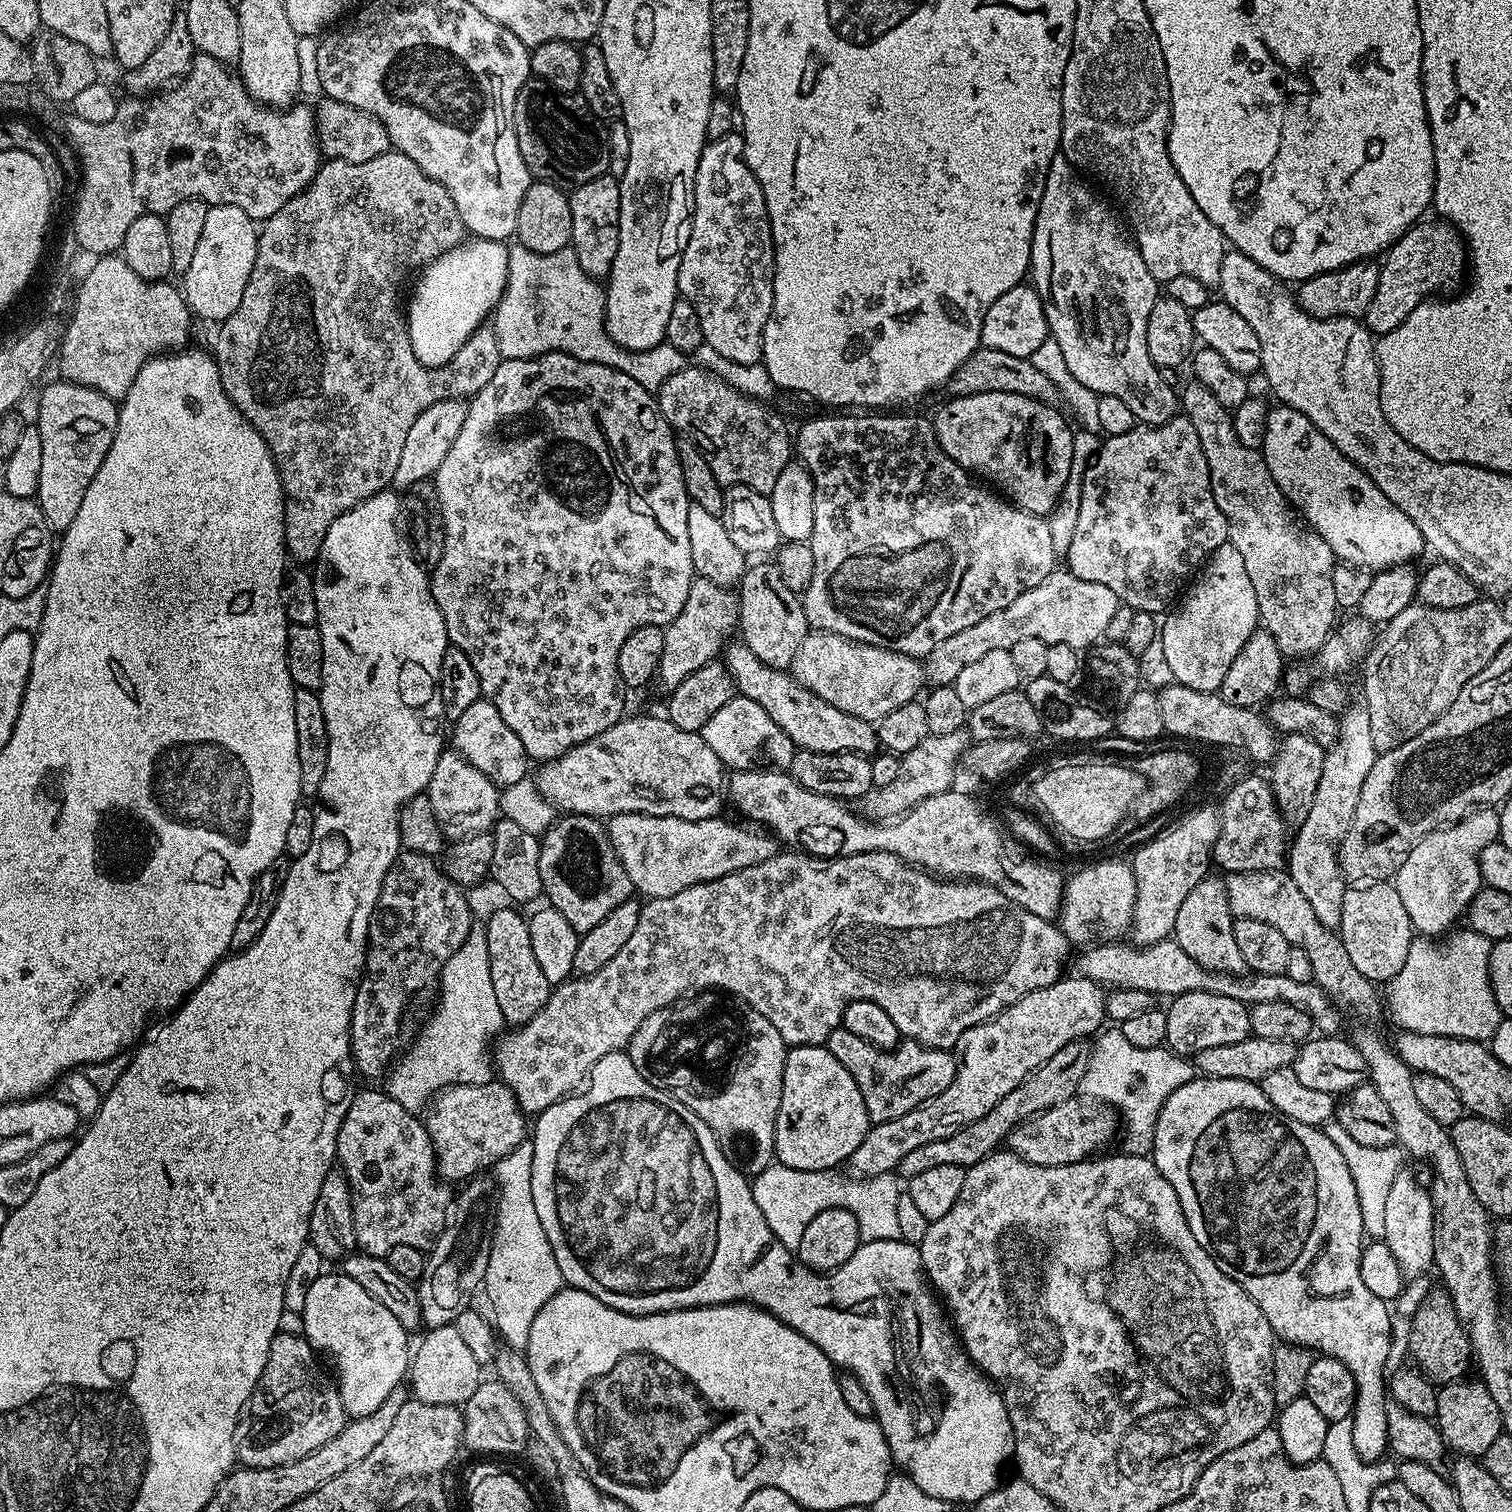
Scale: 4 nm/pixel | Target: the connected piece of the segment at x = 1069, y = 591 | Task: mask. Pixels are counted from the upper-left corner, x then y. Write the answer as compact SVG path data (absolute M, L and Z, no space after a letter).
M1054 570L1034 590L1026 590L1026 594L1018 594L1006 610L998 610L994 614L986 614L982 622L974 622L974 626L966 626L966 630L958 630L946 642L938 642L934 650L926 658L926 680L932 686L955 685L958 673L970 662L982 658L989 650L1011 650L1014 642L1026 638L1042 638L1048 645L1066 642L1066 646L1074 646L1088 650L1103 637L1110 618L1122 606L1120 600L1110 590L1110 586L1102 586L1098 582L1086 582L1075 576L1071 570Z

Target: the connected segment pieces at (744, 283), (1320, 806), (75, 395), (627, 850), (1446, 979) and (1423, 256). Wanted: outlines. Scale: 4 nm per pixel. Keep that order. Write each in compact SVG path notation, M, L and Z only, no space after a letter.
M734 130L717 140L708 140L700 155L694 182L692 225L686 250L682 250L682 262L678 266L678 293L690 302L690 306L694 306L694 310L698 310L704 343L714 346L722 358L743 364L761 363L762 338L774 306L775 273L776 245L766 210L766 198L744 157L743 135Z
M1362 702L1353 703L1344 709L1338 717L1340 721L1340 737L1334 746L1327 749L1322 762L1322 778L1318 778L1318 786L1314 790L1314 802L1310 806L1310 814L1298 826L1300 832L1291 839L1286 861L1286 871L1294 878L1298 890L1302 890L1314 914L1318 914L1318 922L1322 926L1336 930L1342 922L1342 898L1346 881L1340 871L1340 844L1350 830L1350 822L1354 818L1354 810L1358 810L1358 794L1362 794L1362 782L1366 782L1366 774L1370 774L1370 766L1374 766L1377 758L1374 738L1370 735L1370 714L1368 707Z
M63 378L57 381L41 390L40 405L36 408L34 426L42 438L42 470L34 499L49 528L62 534L74 522L74 514L78 514L82 498L86 498L86 486L98 474L98 466L102 466L110 442L114 442L118 404L93 388L71 384Z
M631 812L607 817L606 827L626 874L630 874L633 889L641 897L657 900L670 898L690 886L746 870L746 866L758 866L776 855L778 844L771 835L760 830L747 832L724 819L715 816L705 820L687 820Z
M1464 926L1453 931L1444 942L1441 948L1431 948L1428 942L1421 948L1419 943L1412 943L1402 970L1387 981L1387 1011L1388 1008L1392 1011L1395 1027L1406 1032L1491 1041L1502 1019L1488 969L1494 941Z
M1440 218L1433 221L1433 224L1417 222L1411 225L1408 231L1387 249L1383 257L1378 274L1378 290L1362 318L1364 327L1377 337L1385 336L1390 330L1394 330L1394 326L1401 324L1410 314L1410 310L1414 310L1423 300L1437 294L1451 293L1461 287L1460 279L1466 276L1464 238L1451 223Z

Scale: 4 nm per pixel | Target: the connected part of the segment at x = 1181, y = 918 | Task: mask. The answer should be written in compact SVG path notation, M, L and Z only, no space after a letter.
M1215 875L1205 876L1186 899L1178 910L1178 918L1174 922L1174 939L1198 966L1211 972L1225 972L1231 976L1243 976L1246 969L1244 959L1238 950L1238 942L1232 937L1233 915L1228 905L1228 890L1223 879L1215 880Z

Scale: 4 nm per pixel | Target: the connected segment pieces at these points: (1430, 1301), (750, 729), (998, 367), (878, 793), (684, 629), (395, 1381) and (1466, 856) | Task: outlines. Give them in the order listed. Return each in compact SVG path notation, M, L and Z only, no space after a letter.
M1447 1291L1432 1292L1426 1295L1420 1301L1420 1308L1410 1318L1412 1329L1408 1332L1408 1348L1412 1351L1415 1367L1419 1368L1429 1380L1433 1382L1451 1382L1461 1379L1470 1364L1470 1345L1468 1337L1464 1331L1463 1324L1456 1318L1456 1311L1452 1305L1452 1299L1448 1296Z
M739 694L733 696L730 702L726 702L722 710L717 710L699 733L706 746L710 746L714 754L718 754L718 758L728 770L745 768L788 770L791 769L792 759L798 750L782 730L782 726L778 726L778 722L774 722L774 718L770 718L770 714L766 714L766 710L758 706L758 702Z
M979 347L954 370L954 374L948 380L946 392L949 397L969 396L970 394L1022 394L1022 398L1034 398L1034 402L1042 402L1046 406L1056 408L1061 403L1060 391L1038 366L1034 366L1031 358L1018 358L1015 354L1006 354L1003 350L990 350Z
M964 728L954 730L954 734L930 734L922 738L919 746L900 756L898 778L893 778L887 786L871 788L858 801L861 816L870 820L887 822L897 816L905 816L918 802L926 798L934 798L934 794L942 794L953 787L952 779L956 776L956 767L962 764L964 752L968 749L970 736Z
M696 576L690 586L690 594L686 594L682 614L678 614L678 618L664 628L662 658L656 671L658 684L664 690L671 690L694 674L694 670L702 670L702 666L713 663L725 651L727 636L737 631L739 623L740 601L737 593L710 582L710 578Z
M343 1274L328 1275L320 1275L314 1286L310 1286L310 1294L306 1294L306 1306L302 1313L304 1336L321 1357L328 1356L332 1363L334 1383L340 1391L345 1413L352 1418L369 1416L374 1414L374 1410L378 1410L378 1406L382 1406L382 1402L386 1402L386 1398L390 1398L390 1390L404 1384L409 1375L410 1332L402 1326L402 1322L398 1322L398 1318L394 1318L394 1314L390 1314L390 1310L386 1310L386 1306L382 1306L382 1302L378 1302L378 1298L366 1294L366 1290L362 1290L362 1286L354 1282L354 1278Z
M1485 806L1461 816L1451 826L1426 834L1413 846L1397 870L1394 883L1398 890L1398 898L1402 898L1402 906L1406 906L1406 914L1410 914L1412 927L1419 935L1421 932L1424 938L1440 935L1443 937L1461 923L1459 920L1467 913L1472 899L1480 893L1482 887L1482 850L1497 843L1499 835L1499 811L1495 807Z

